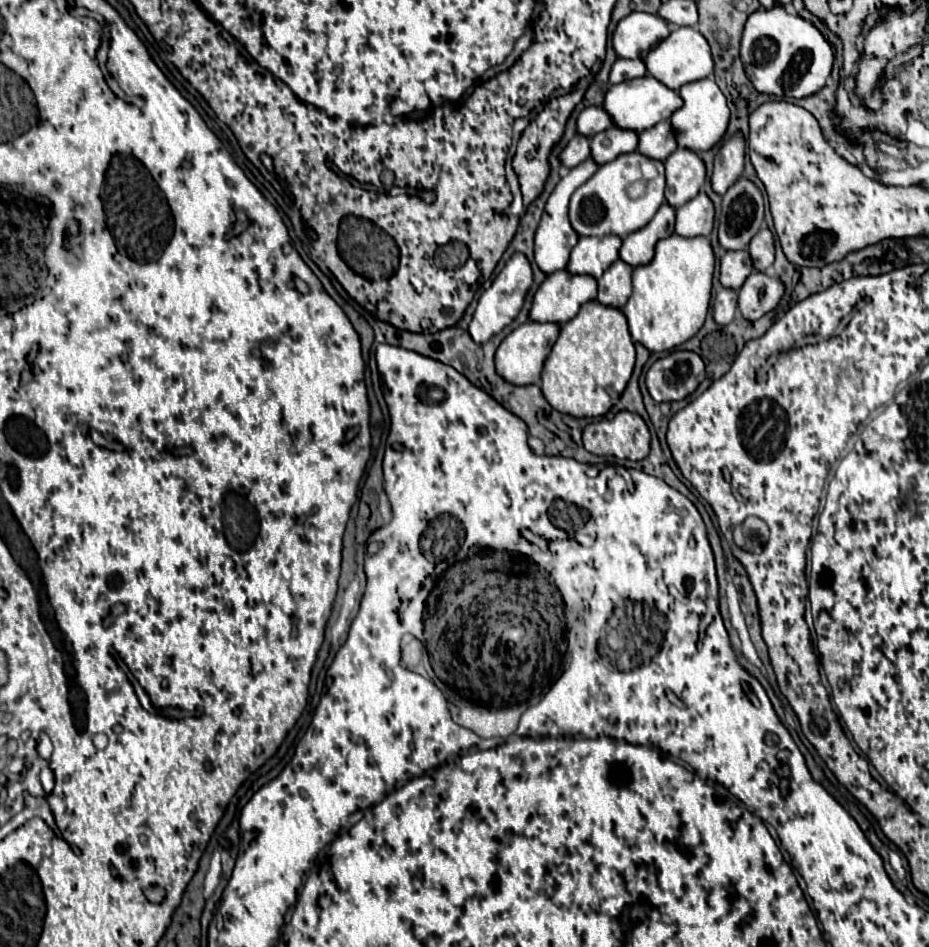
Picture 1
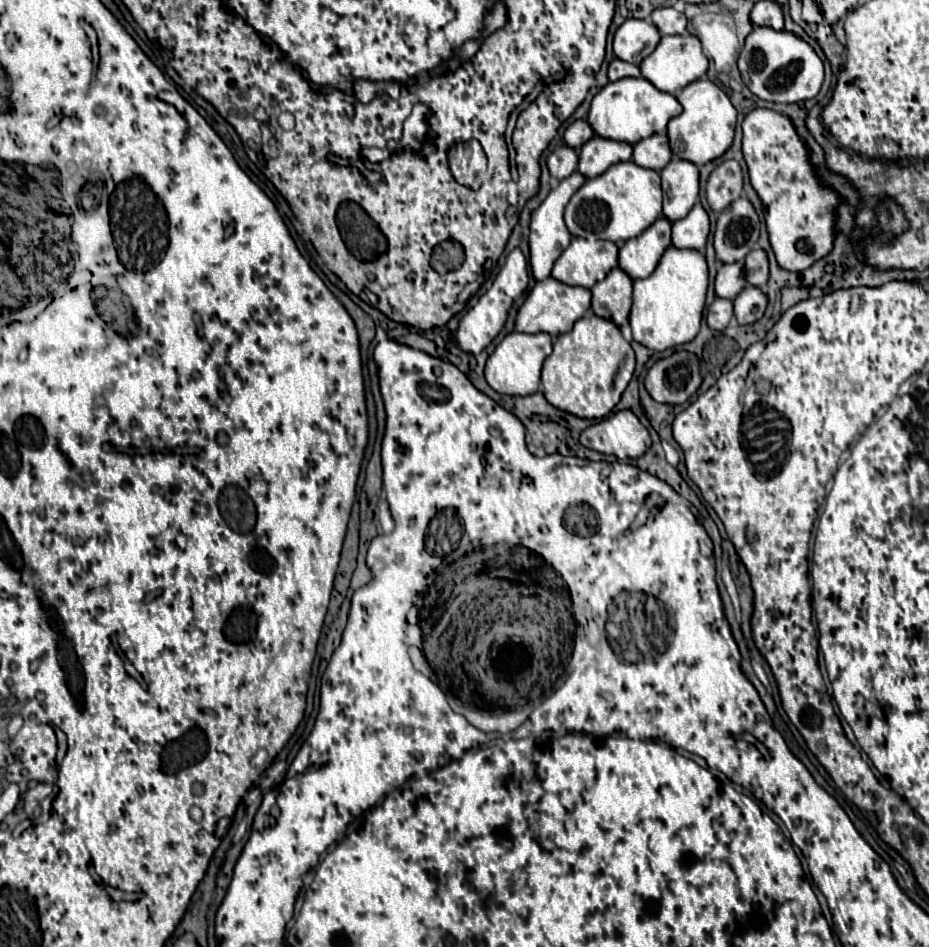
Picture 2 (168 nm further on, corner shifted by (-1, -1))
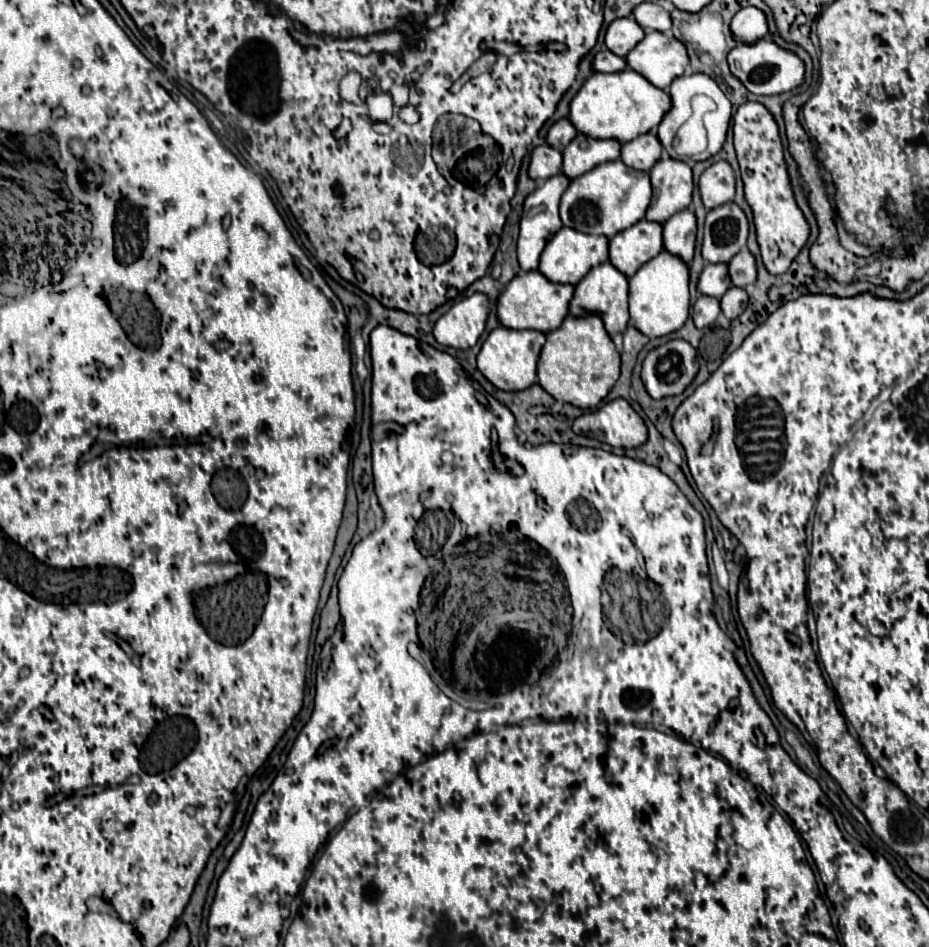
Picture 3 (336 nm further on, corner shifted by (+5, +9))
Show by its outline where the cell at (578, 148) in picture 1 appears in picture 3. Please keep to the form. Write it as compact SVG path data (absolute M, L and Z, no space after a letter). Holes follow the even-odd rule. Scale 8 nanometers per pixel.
M539 145L531 153L529 175L533 179L549 179L549 177L561 173L561 165L563 165L561 151L553 149L551 145Z

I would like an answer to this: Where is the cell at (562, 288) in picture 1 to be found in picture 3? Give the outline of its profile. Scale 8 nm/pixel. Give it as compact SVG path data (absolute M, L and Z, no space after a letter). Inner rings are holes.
M527 271L517 275L499 295L497 317L507 329L535 329L549 333L561 325L569 313L569 303L573 299L575 287L569 283L553 283L541 271Z

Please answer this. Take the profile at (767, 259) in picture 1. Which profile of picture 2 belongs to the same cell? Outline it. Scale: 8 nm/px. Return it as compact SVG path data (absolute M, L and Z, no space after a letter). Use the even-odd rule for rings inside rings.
M763 249L751 251L745 259L745 281L753 287L765 287L769 277L769 263Z

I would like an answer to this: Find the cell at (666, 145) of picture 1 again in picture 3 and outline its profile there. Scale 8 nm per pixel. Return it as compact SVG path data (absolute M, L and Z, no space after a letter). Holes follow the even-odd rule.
M645 133L621 147L621 161L633 169L649 171L663 153L663 145L655 133Z

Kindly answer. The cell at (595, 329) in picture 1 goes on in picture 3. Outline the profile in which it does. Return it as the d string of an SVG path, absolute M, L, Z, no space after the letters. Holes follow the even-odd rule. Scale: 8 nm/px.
M567 315L559 329L547 333L547 343L543 345L537 363L537 377L539 385L553 399L565 401L579 409L593 409L607 397L607 393L619 379L619 369L621 355L601 317Z

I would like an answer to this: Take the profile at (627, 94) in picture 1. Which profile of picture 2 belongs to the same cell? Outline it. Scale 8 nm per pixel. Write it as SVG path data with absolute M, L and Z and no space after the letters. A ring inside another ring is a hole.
M619 79L613 83L607 83L591 101L591 109L587 115L587 123L591 123L591 129L597 137L613 139L613 141L625 141L629 145L639 143L639 139L651 137L655 133L665 133L667 123L671 117L677 117L683 111L679 101L655 89L647 79Z

